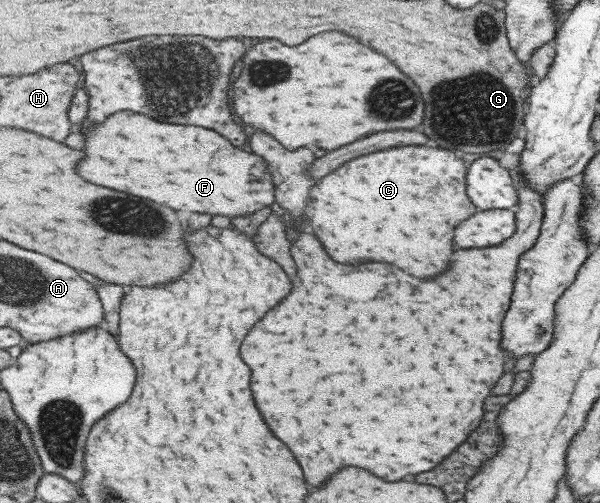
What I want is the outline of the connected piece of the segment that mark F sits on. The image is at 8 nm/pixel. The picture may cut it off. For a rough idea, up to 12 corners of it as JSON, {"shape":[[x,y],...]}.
{"shape":[[123,111],[88,132],[86,180],[238,218],[268,162],[202,126]]}

